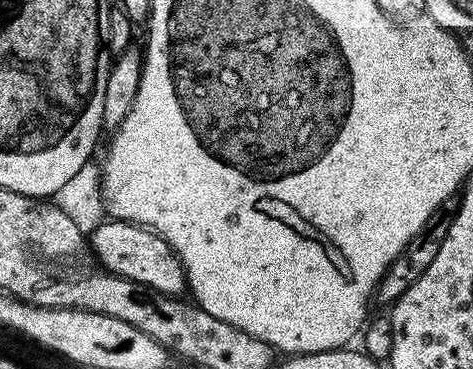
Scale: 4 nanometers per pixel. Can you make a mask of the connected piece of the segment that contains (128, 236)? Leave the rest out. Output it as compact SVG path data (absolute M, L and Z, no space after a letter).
M105 221L89 236L88 243L94 246L94 255L102 262L99 264L111 275L131 279L134 283L151 287L153 291L175 297L187 290L186 271L178 255L168 245L168 241L148 227L125 221Z

